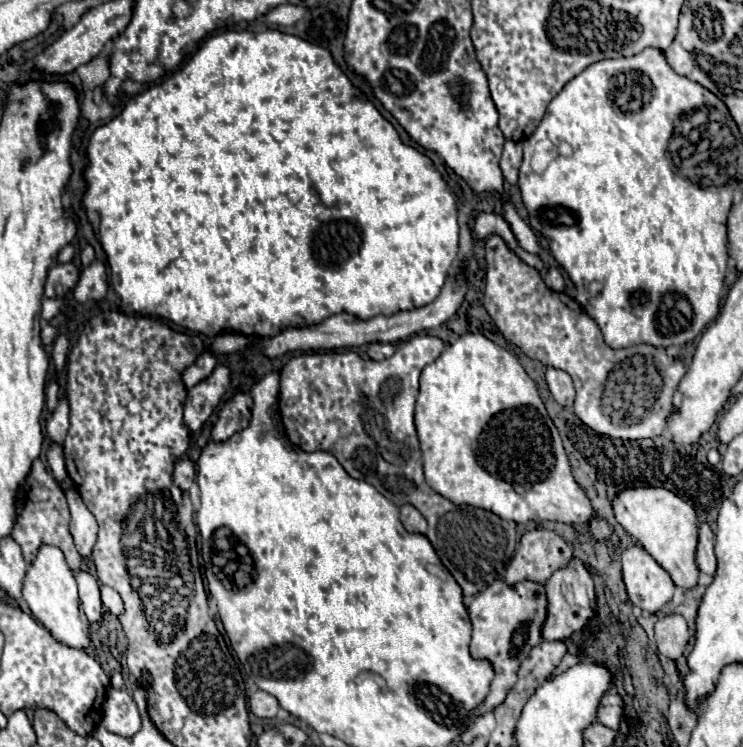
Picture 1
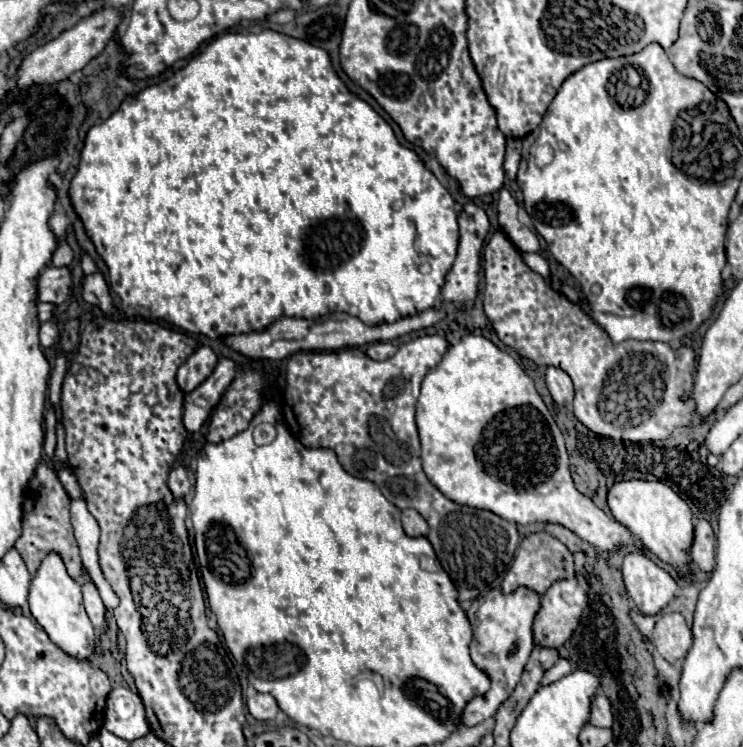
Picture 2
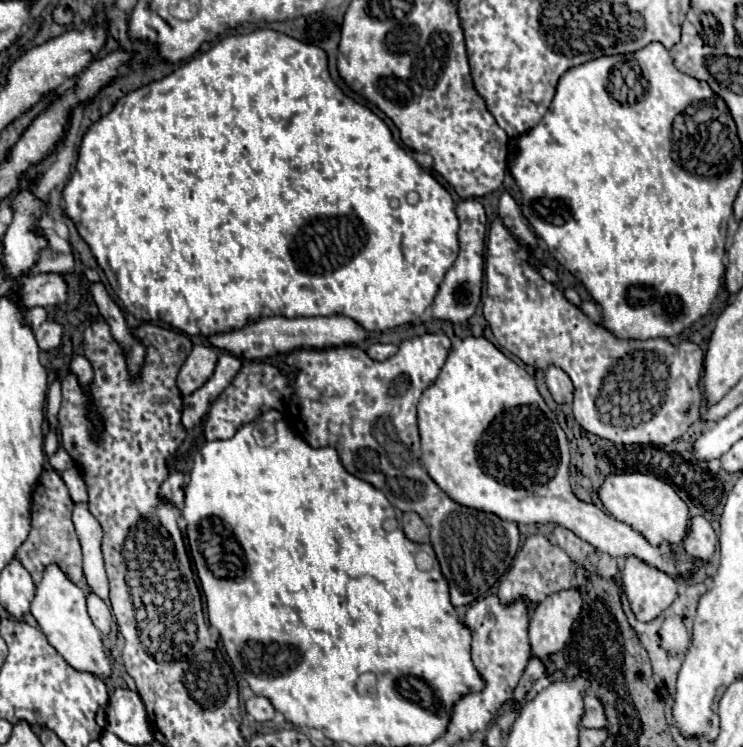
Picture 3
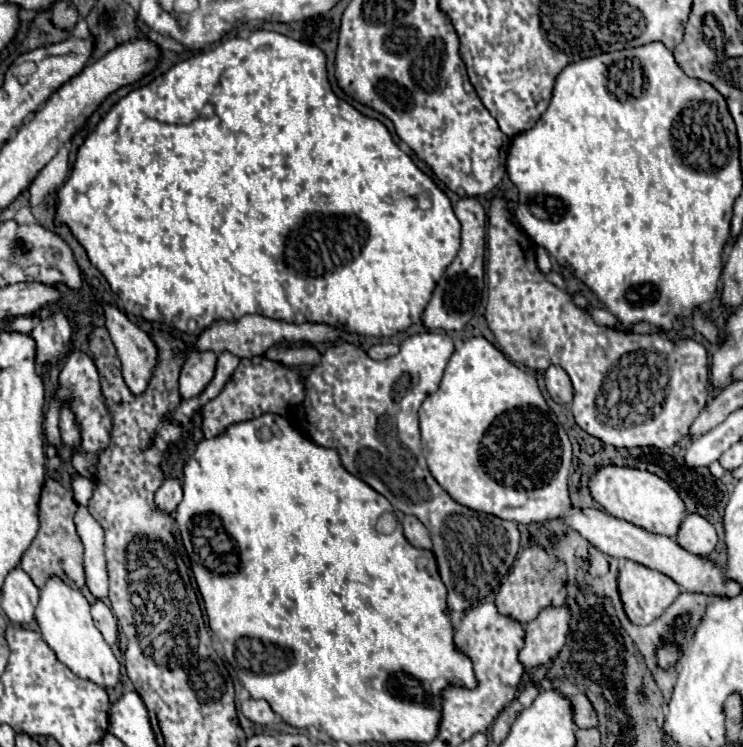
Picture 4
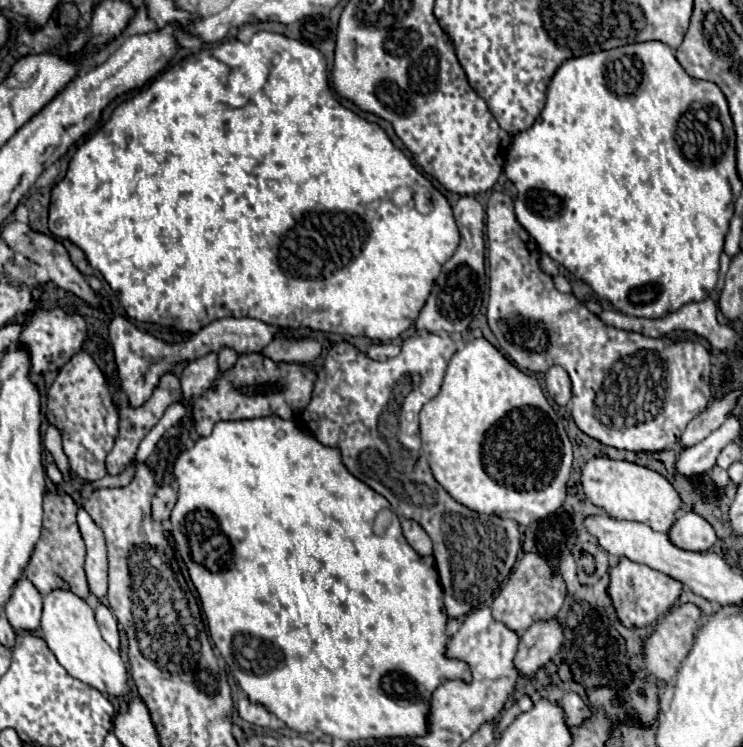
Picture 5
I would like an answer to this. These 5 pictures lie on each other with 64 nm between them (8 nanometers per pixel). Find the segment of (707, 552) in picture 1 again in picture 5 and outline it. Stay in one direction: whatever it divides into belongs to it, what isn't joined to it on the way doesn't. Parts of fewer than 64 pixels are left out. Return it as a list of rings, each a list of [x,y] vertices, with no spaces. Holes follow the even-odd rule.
[[[696,512],[680,514],[668,536],[674,546],[690,552],[708,552],[716,542],[714,528]]]

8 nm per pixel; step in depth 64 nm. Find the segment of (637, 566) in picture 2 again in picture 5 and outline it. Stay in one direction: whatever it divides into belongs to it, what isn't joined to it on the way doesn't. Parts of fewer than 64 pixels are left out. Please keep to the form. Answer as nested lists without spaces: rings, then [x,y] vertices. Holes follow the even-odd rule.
[[[620,558],[618,566],[610,568],[610,588],[608,594],[614,600],[618,618],[628,628],[642,628],[654,624],[658,618],[662,618],[678,600],[682,592],[682,584],[658,570],[648,568],[646,564],[632,562],[628,558]]]

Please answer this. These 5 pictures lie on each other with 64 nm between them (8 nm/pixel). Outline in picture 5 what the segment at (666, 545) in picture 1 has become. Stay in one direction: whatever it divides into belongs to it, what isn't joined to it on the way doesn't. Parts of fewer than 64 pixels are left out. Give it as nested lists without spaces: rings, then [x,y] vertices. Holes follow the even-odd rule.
[[[594,458],[586,462],[582,468],[582,488],[588,500],[604,508],[612,518],[642,522],[656,532],[670,532],[676,512],[682,506],[678,492],[664,476],[650,468],[632,462],[618,462],[612,458]]]

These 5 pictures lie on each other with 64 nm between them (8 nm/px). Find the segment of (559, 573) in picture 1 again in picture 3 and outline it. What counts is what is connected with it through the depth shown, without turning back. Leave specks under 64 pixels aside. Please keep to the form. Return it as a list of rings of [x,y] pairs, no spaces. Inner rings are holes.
[[[560,590],[542,600],[530,620],[530,646],[532,656],[550,658],[570,638],[572,624],[582,608],[582,596],[578,590]]]

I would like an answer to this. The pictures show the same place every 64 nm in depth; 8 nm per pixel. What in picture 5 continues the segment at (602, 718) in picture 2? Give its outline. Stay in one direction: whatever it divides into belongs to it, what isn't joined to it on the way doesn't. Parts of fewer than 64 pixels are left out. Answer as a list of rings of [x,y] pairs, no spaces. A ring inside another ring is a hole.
[[[568,692],[562,700],[560,700],[564,714],[566,714],[566,722],[568,726],[580,726],[584,724],[584,720],[588,720],[588,704],[584,702],[582,696],[578,696],[576,692]]]

